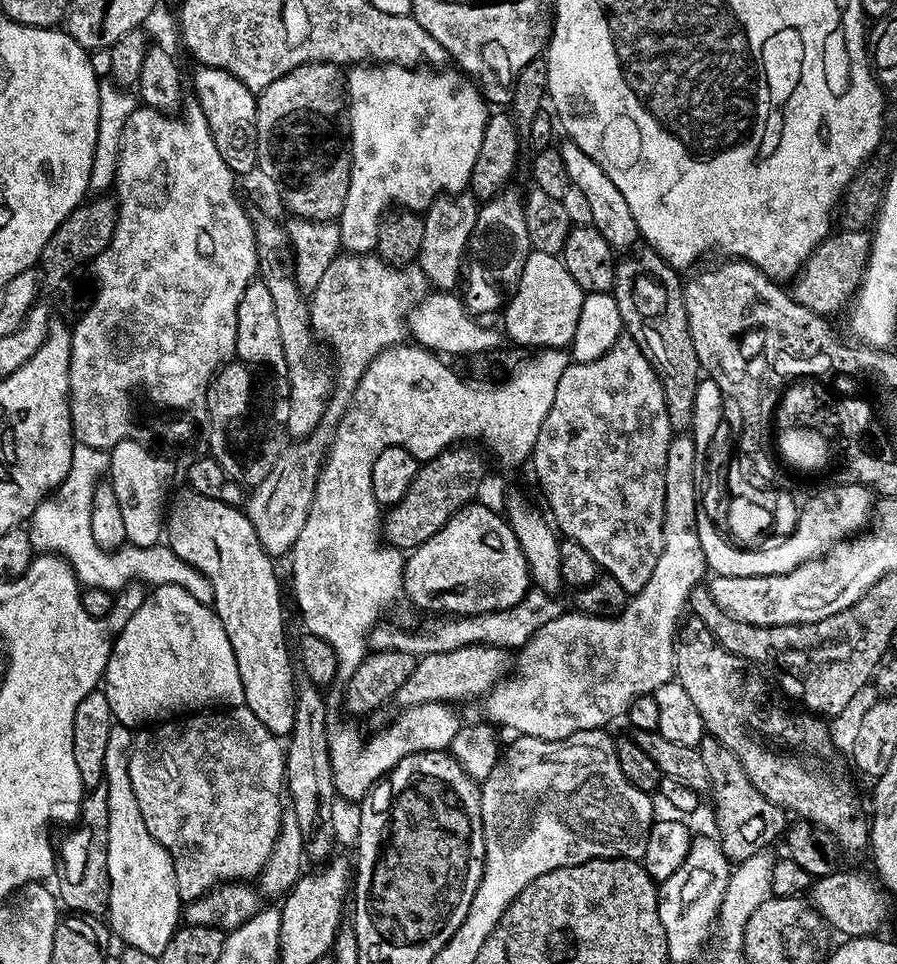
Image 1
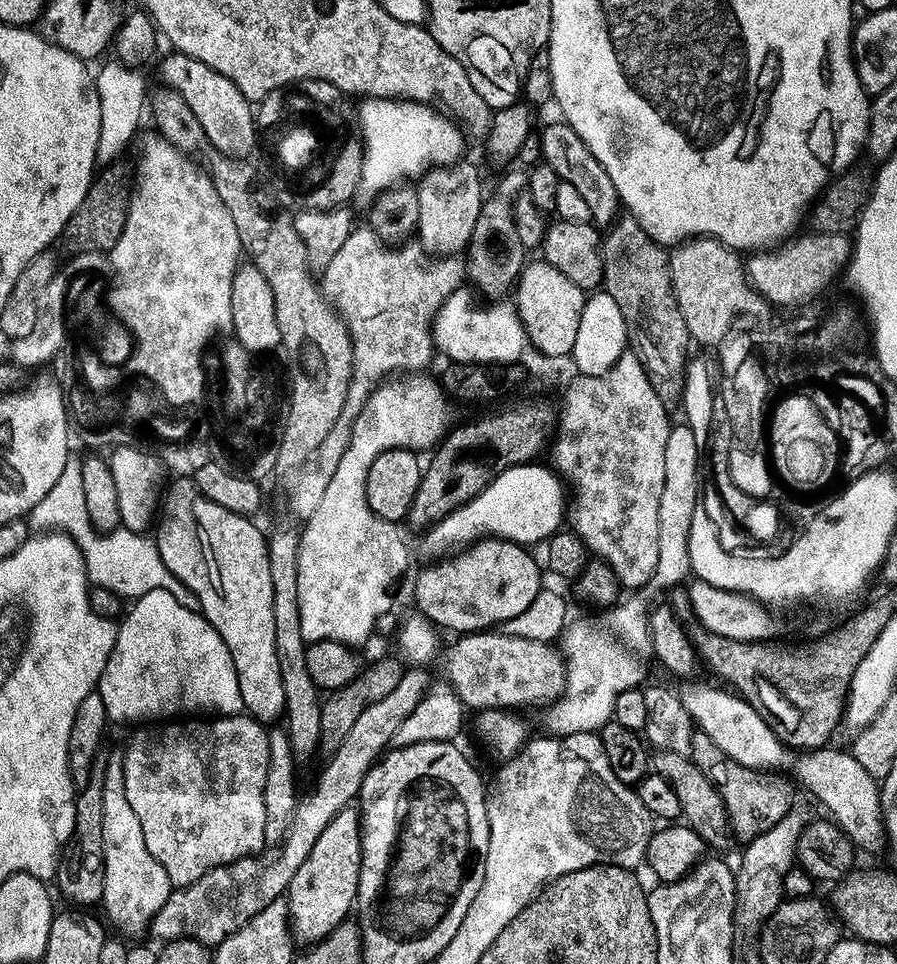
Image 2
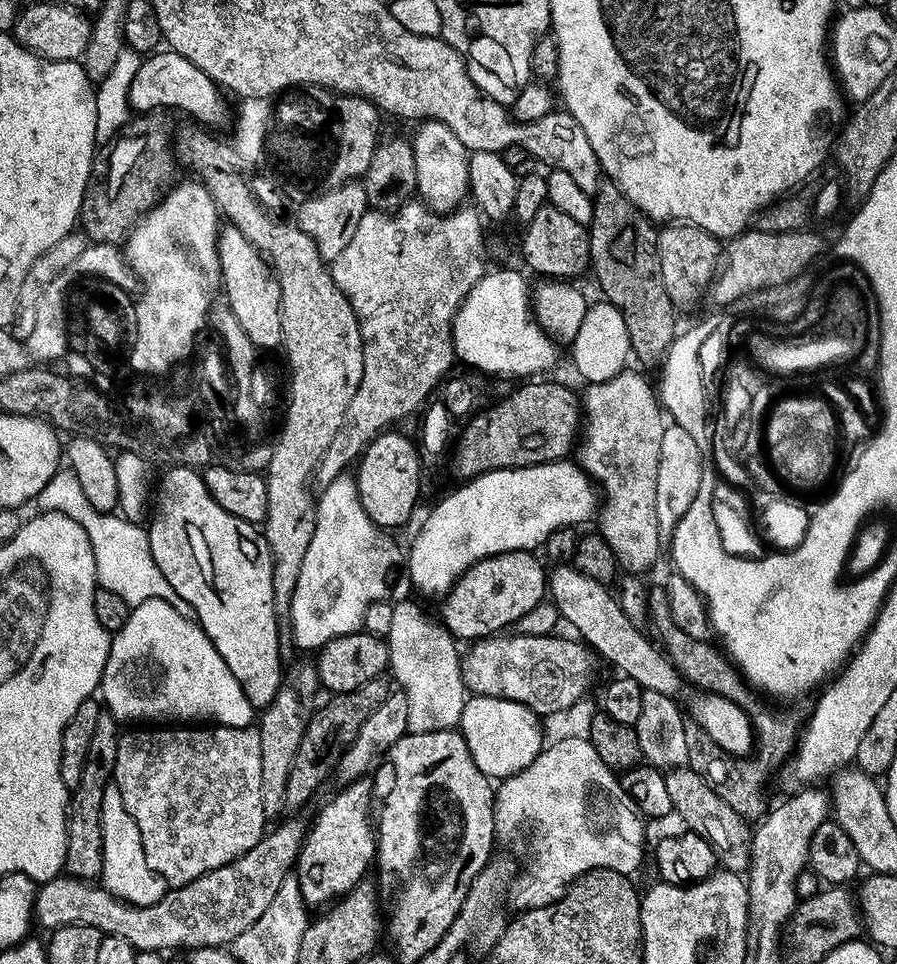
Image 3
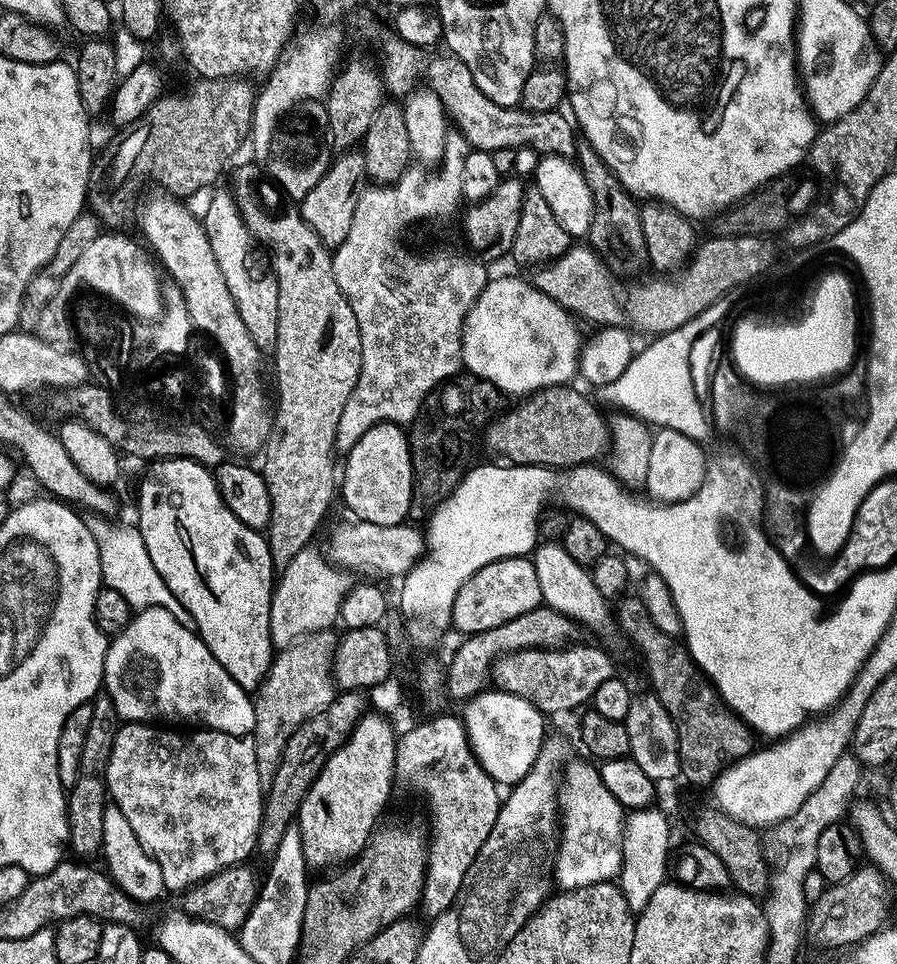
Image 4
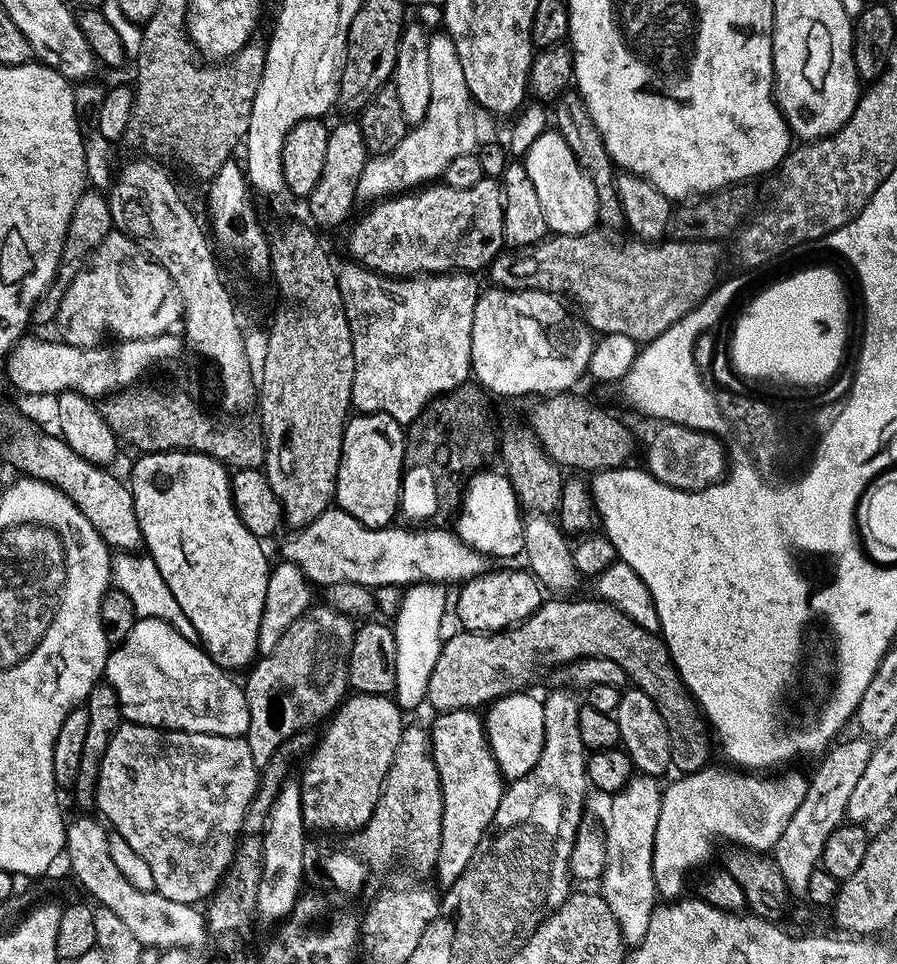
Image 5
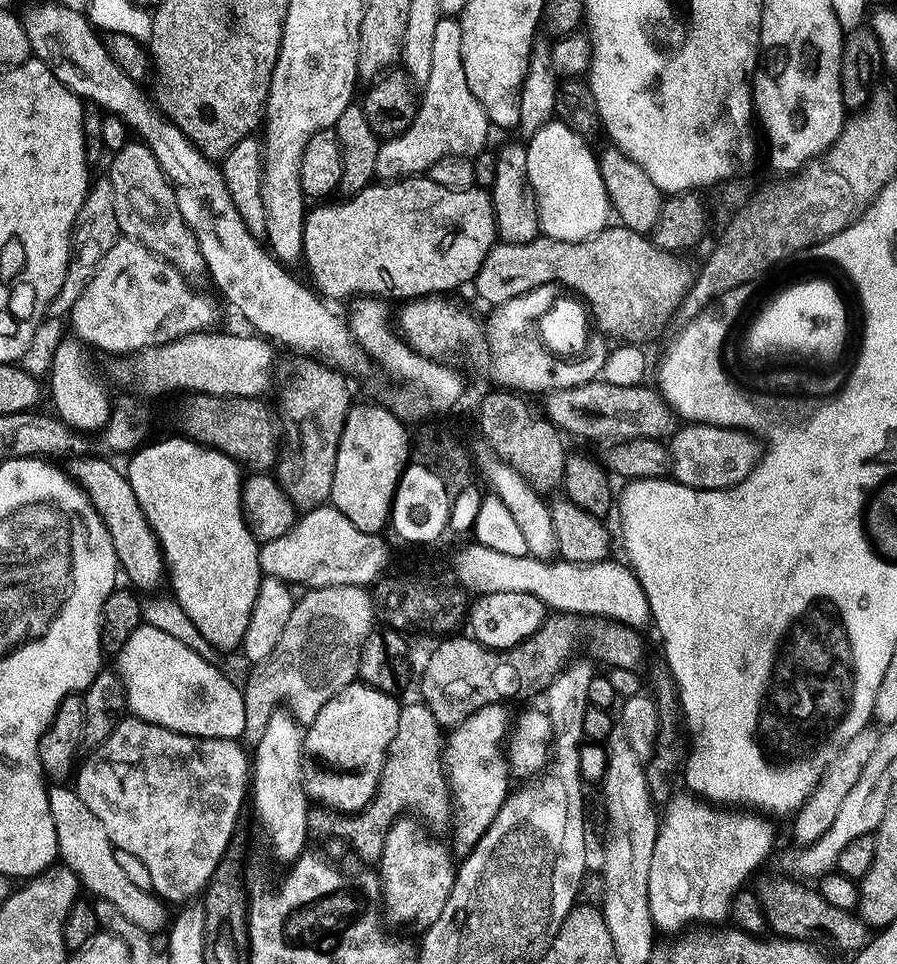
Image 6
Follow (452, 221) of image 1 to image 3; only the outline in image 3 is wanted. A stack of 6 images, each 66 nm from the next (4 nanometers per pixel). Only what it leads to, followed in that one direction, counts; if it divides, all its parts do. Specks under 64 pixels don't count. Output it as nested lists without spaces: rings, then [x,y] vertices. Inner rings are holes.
[[[425,119],[415,128],[417,130],[414,138],[412,137],[411,145],[414,150],[417,195],[424,206],[431,209],[436,215],[445,215],[457,206],[463,205],[469,195],[468,160],[470,153],[466,146],[462,146],[462,142],[458,142],[458,138],[454,138],[454,130],[450,130],[450,126],[446,126],[444,123]]]

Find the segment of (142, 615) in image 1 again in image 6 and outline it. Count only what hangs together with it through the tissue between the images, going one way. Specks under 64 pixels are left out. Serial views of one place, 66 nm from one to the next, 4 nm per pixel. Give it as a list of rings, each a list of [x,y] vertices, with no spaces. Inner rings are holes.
[[[141,623],[140,627],[126,638],[126,646],[118,653],[118,671],[126,686],[127,711],[137,720],[145,720],[187,736],[205,736],[206,738],[222,738],[235,740],[243,737],[246,726],[246,706],[244,693],[236,688],[219,672],[213,661],[202,658],[190,646],[178,642],[178,638],[166,634],[166,630],[158,630],[154,626]]]

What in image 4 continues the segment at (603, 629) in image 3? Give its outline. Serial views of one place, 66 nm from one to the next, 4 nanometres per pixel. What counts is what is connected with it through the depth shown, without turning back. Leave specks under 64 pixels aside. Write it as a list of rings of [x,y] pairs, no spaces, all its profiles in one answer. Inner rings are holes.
[[[541,543],[531,557],[532,565],[538,570],[538,590],[542,590],[542,601],[547,607],[558,610],[562,615],[575,620],[577,625],[588,628],[604,628],[613,623],[614,612],[611,612],[610,602],[594,586],[591,571],[582,567],[570,554],[566,554],[563,543]]]

